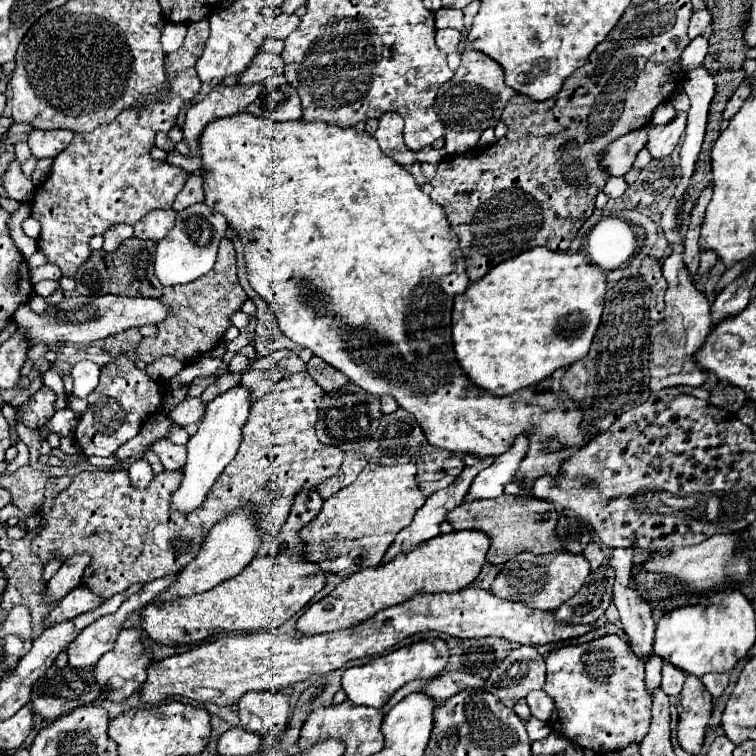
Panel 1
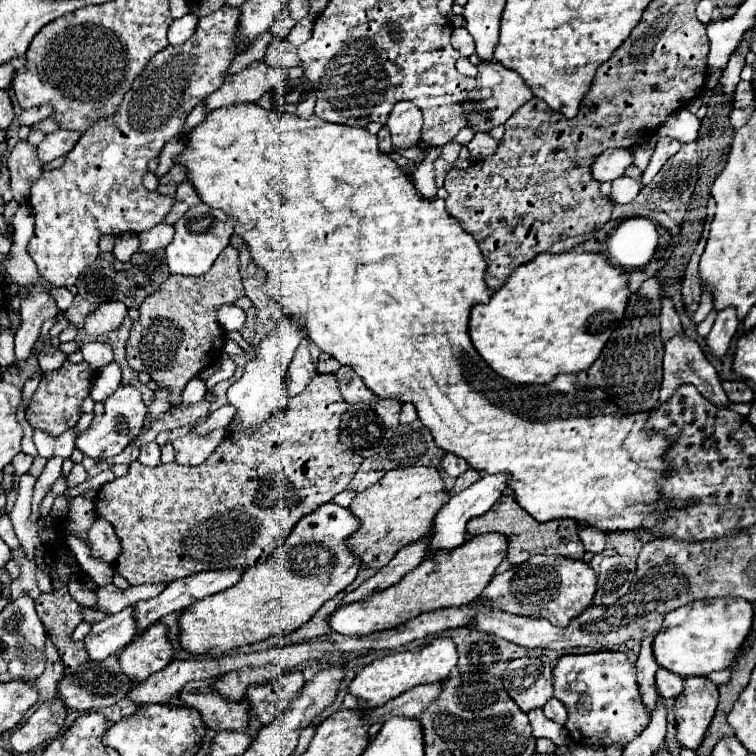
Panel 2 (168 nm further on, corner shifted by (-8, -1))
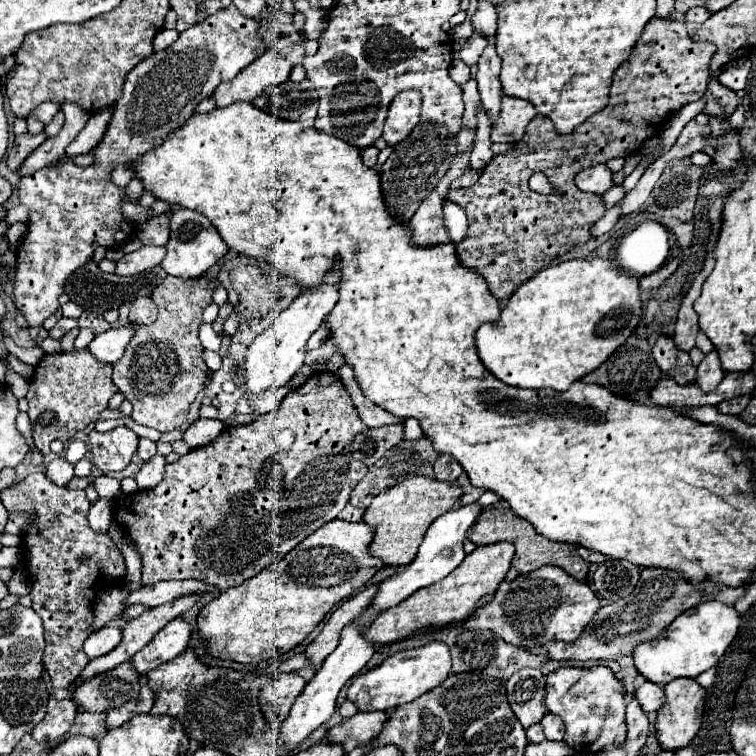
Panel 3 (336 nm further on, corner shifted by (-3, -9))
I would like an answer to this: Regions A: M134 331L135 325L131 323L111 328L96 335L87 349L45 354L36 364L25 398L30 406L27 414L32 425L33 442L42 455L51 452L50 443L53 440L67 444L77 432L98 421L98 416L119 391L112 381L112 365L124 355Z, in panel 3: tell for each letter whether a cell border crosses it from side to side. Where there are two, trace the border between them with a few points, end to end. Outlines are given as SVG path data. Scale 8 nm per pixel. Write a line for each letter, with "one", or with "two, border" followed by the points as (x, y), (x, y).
A: two, border (87, 348), (99, 361), (111, 365)

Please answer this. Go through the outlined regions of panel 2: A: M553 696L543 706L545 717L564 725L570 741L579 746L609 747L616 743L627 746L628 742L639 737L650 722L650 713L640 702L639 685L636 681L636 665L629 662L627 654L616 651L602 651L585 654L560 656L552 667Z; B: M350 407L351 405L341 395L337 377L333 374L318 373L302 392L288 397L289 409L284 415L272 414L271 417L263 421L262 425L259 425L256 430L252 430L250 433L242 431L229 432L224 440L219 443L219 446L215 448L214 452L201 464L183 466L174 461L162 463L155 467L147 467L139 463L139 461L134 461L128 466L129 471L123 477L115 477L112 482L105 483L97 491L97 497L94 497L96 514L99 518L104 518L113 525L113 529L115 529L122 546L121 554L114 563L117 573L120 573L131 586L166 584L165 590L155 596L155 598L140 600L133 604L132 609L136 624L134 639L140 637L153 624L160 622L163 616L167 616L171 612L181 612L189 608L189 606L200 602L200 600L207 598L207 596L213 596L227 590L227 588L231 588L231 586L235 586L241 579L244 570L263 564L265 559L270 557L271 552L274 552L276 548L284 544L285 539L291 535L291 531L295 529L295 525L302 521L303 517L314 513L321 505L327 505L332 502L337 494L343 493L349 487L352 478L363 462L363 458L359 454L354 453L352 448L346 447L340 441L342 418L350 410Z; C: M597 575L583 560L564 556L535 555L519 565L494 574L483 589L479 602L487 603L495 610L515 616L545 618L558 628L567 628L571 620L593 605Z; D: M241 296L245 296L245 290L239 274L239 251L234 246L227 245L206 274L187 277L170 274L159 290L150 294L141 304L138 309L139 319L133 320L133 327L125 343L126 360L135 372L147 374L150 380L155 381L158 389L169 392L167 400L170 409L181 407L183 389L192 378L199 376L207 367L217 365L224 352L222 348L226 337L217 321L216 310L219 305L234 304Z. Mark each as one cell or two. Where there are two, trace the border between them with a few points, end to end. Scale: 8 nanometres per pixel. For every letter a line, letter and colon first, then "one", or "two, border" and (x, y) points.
A: two, border (554, 697), (566, 709), (567, 719), (564, 724)
B: two, border (243, 570), (241, 568), (226, 568), (198, 571), (182, 578), (174, 579), (166, 585)
C: one
D: one

